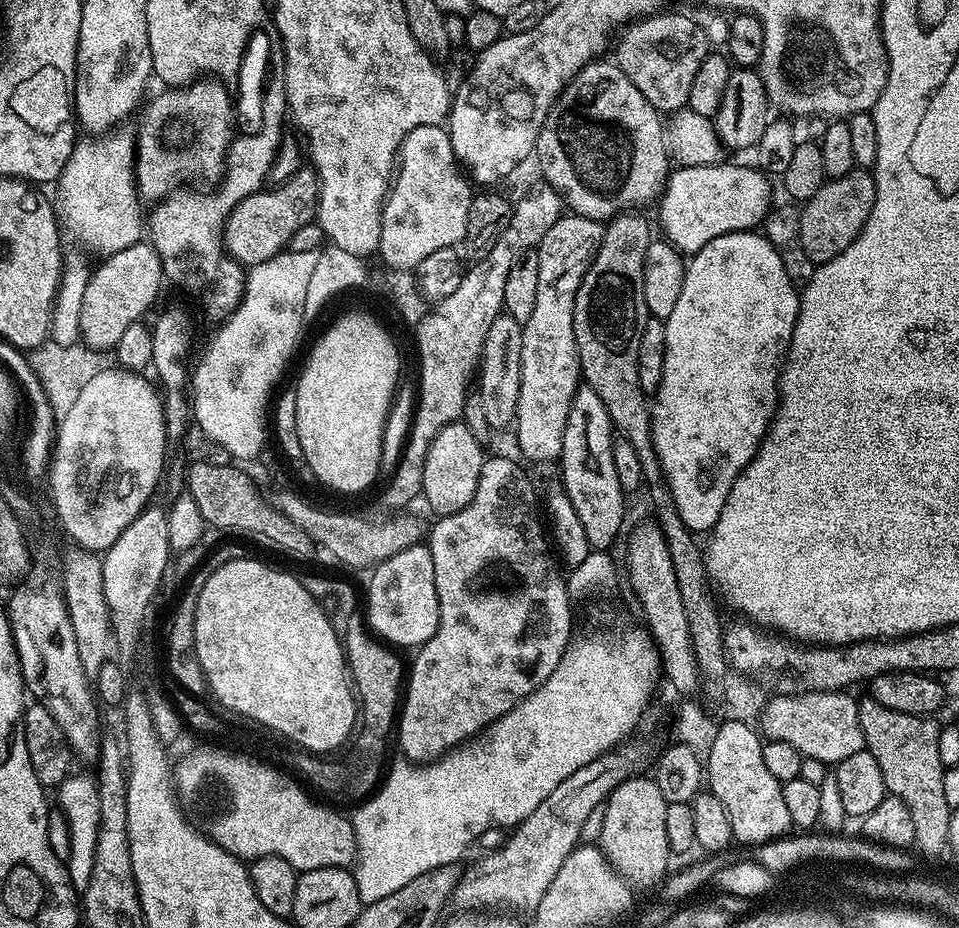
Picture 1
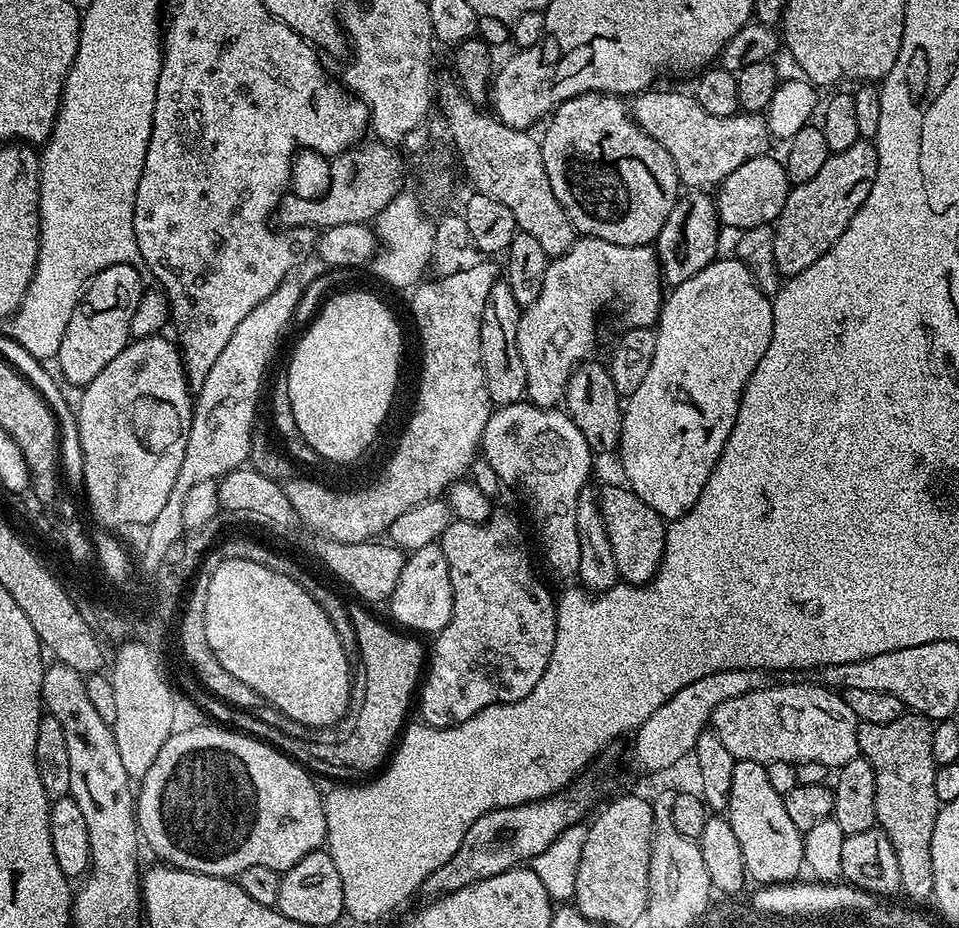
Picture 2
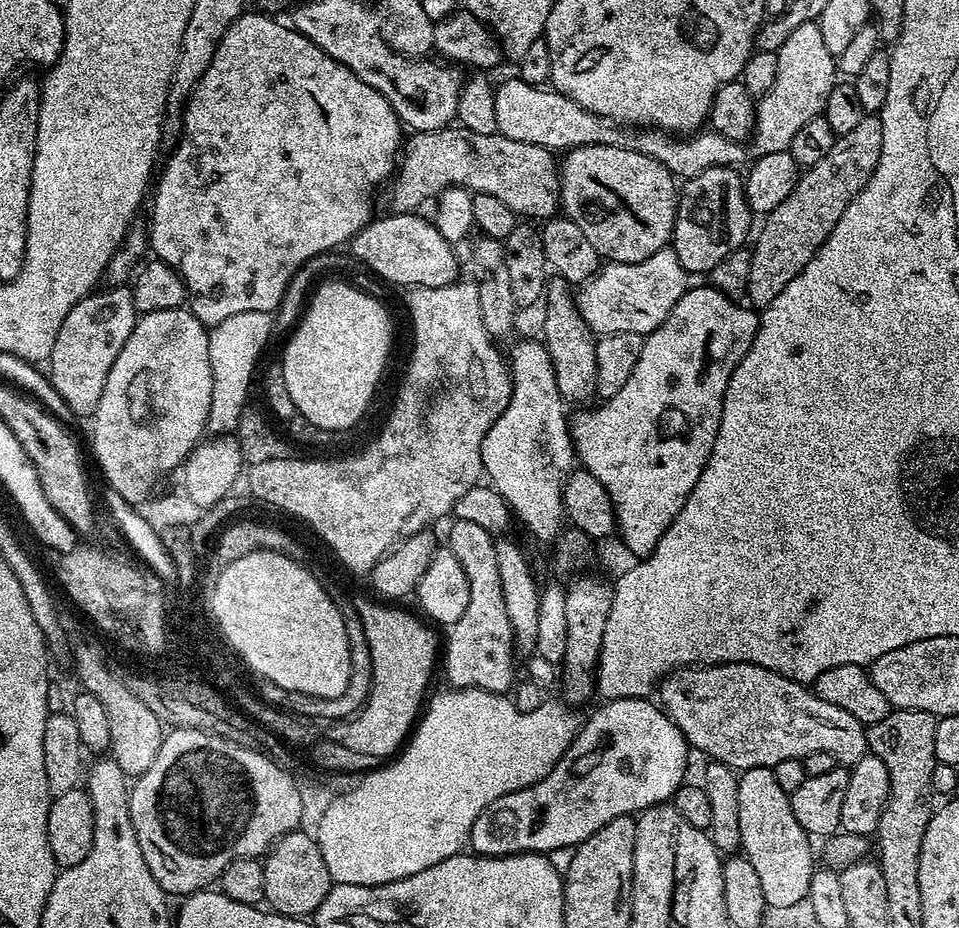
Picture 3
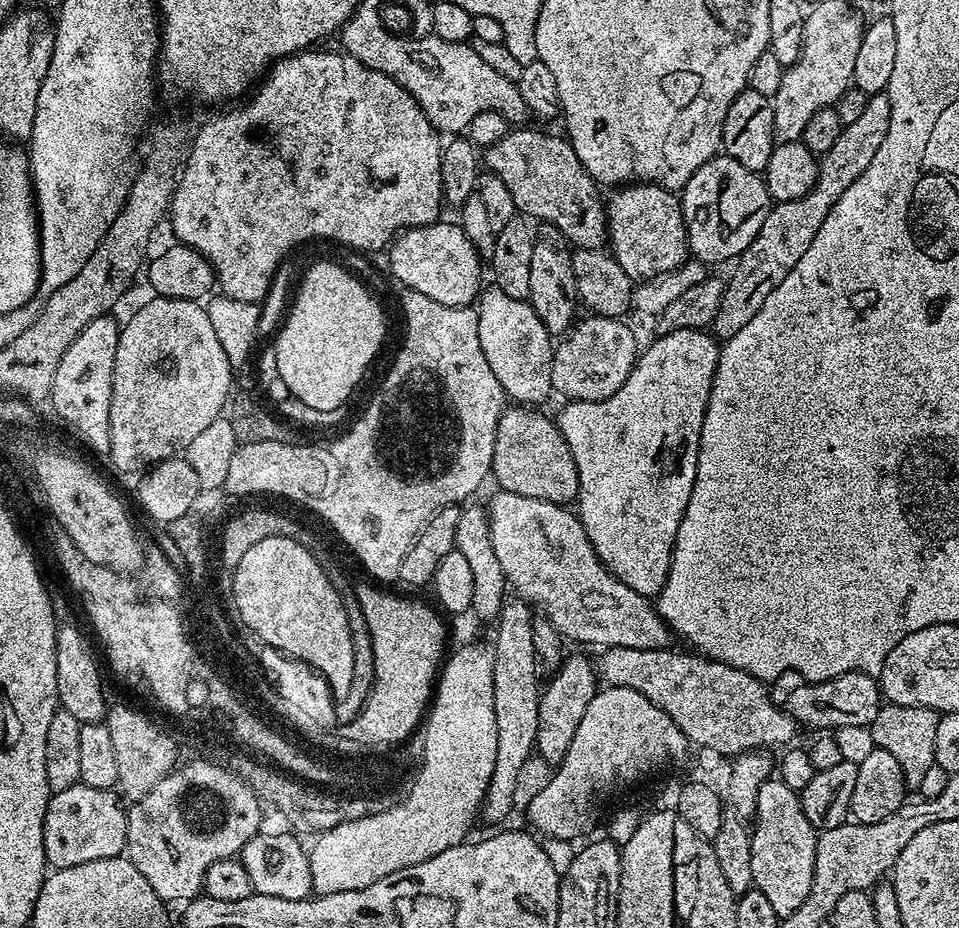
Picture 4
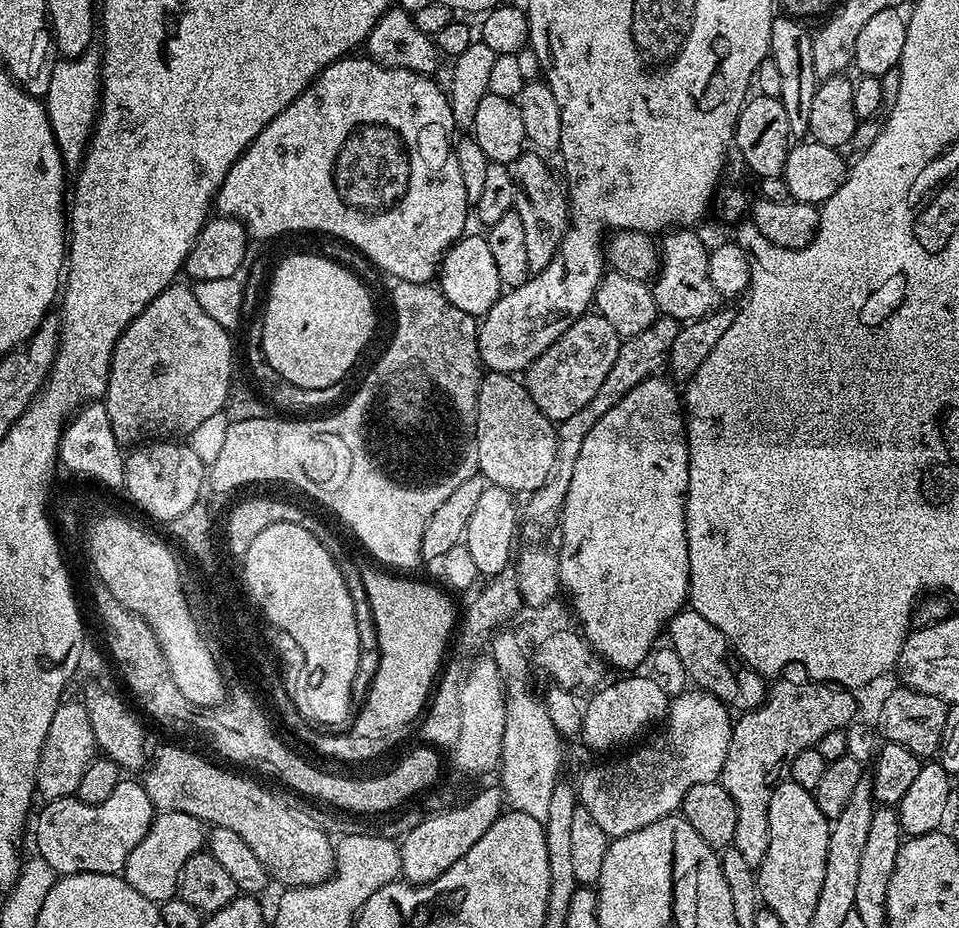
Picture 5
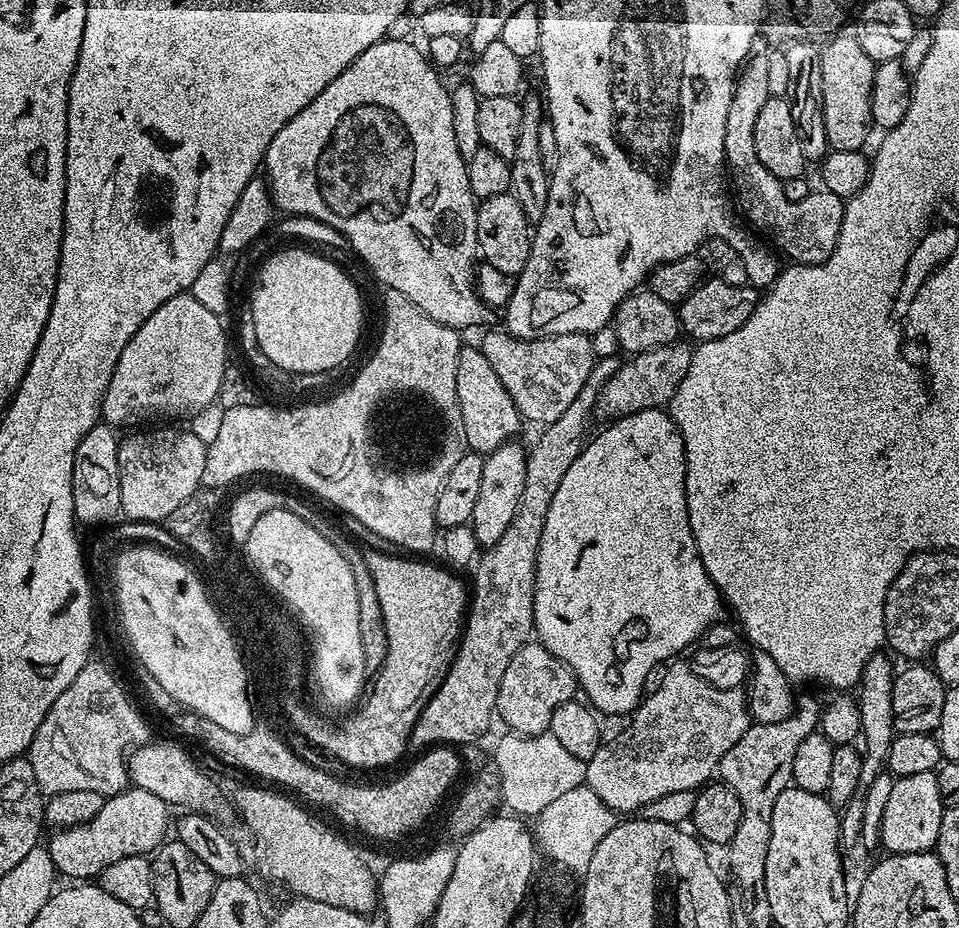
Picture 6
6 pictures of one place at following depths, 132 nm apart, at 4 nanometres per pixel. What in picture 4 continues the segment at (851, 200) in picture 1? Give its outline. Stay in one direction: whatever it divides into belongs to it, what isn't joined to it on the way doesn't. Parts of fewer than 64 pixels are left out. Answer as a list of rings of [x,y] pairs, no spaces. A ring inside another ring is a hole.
[[[887,91],[873,92],[866,102],[866,111],[856,121],[843,125],[838,134],[838,142],[830,146],[819,157],[820,177],[816,180],[815,188],[802,198],[781,200],[773,203],[766,214],[766,220],[757,237],[750,242],[740,256],[734,260],[736,269],[732,277],[727,277],[722,294],[722,302],[718,306],[718,314],[714,314],[710,331],[717,341],[723,342],[734,338],[758,310],[762,310],[762,302],[770,298],[770,290],[790,274],[794,266],[798,266],[798,258],[806,254],[810,242],[814,242],[814,234],[818,234],[818,226],[826,222],[826,214],[842,194],[865,170],[878,154],[878,146],[882,146],[886,138],[886,130],[890,130],[890,98]]]

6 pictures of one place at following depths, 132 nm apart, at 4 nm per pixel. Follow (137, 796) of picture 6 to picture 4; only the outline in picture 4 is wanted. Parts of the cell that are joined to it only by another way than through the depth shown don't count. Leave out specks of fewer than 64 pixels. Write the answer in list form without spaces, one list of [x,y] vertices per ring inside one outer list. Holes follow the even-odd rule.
[[[79,782],[61,792],[51,793],[44,819],[45,861],[58,869],[121,855],[126,848],[128,814],[119,799],[115,791],[98,790]]]

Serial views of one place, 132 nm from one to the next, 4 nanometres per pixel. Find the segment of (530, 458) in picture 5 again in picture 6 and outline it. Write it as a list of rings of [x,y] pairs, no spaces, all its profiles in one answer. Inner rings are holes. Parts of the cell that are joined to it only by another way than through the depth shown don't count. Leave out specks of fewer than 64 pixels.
[[[461,347],[456,367],[456,385],[458,402],[462,406],[462,426],[466,426],[466,438],[471,451],[487,454],[515,437],[512,435],[522,425],[520,411],[518,406],[514,406],[514,398],[510,398],[506,386],[502,386],[494,366],[486,362],[486,354],[482,354],[479,347]]]

